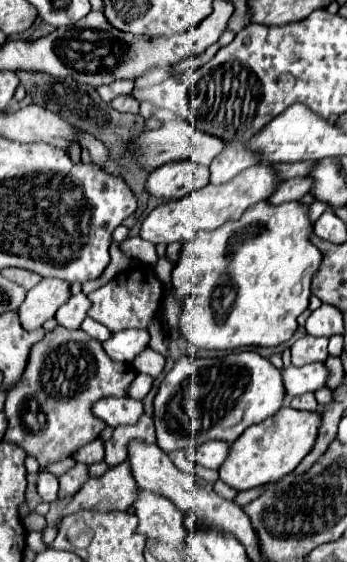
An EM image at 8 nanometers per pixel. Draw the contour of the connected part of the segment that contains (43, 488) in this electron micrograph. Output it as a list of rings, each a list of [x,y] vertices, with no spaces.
[[[40,471],[38,475],[38,493],[46,503],[56,501],[58,495],[58,477],[52,475],[50,471]]]

